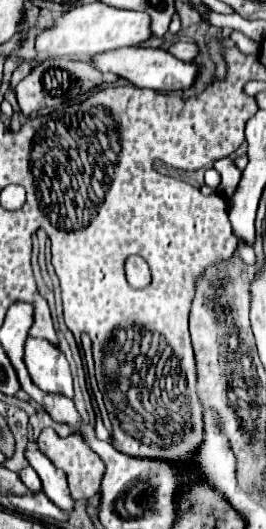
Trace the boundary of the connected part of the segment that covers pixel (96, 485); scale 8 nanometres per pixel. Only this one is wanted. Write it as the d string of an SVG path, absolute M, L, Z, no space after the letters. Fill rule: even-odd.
M45 428L45 430L39 434L37 444L39 444L39 450L41 450L57 468L61 468L61 470L67 474L73 500L89 500L91 496L97 494L97 490L101 488L101 478L103 478L105 466L103 466L101 458L99 458L93 450L89 450L89 444L85 442L85 438L83 438L79 432L69 434L67 438L61 438L61 436L57 436L57 432L55 432L53 428Z

